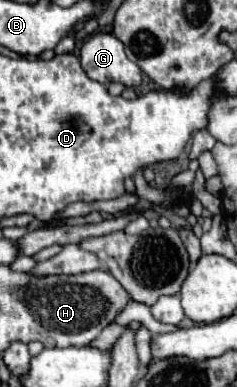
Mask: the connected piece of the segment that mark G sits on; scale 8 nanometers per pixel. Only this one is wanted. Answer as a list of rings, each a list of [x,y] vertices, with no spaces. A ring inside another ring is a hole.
[[[112,33],[86,37],[80,47],[80,65],[86,75],[98,83],[122,83],[126,87],[136,87],[142,81],[142,71],[126,57],[122,41]]]

